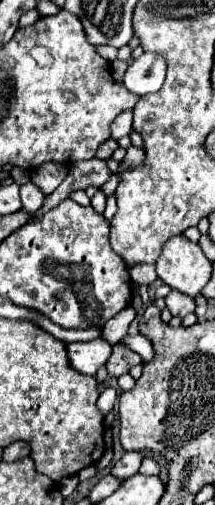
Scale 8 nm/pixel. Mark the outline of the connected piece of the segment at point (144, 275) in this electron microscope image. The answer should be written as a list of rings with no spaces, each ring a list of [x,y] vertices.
[[[134,265],[130,277],[136,285],[152,285],[156,281],[156,265]]]

